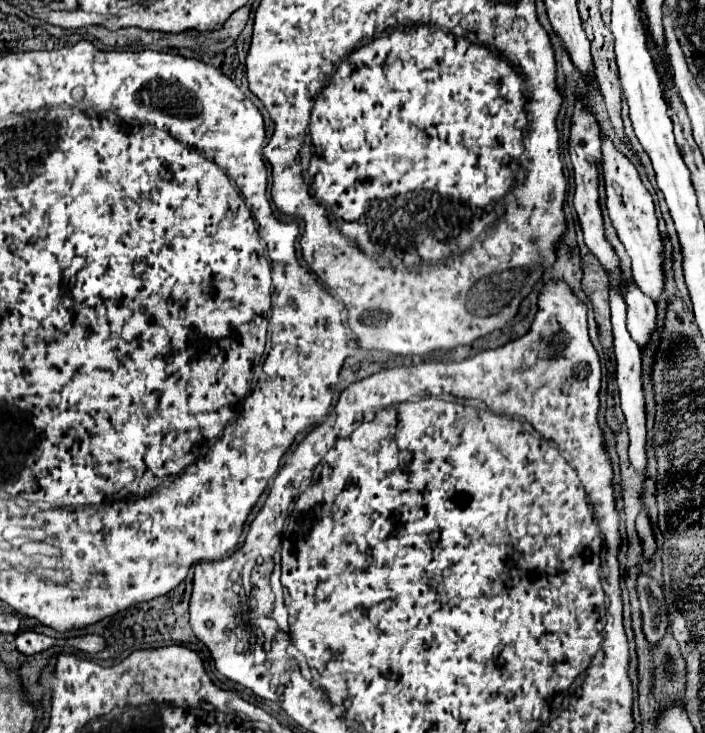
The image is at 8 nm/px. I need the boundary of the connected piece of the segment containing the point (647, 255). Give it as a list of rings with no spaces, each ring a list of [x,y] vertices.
[[[610,140],[602,142],[602,172],[606,186],[606,208],[620,242],[632,258],[634,282],[650,300],[658,302],[664,292],[664,238],[658,230],[652,196],[644,188],[634,164],[622,152],[618,152]]]

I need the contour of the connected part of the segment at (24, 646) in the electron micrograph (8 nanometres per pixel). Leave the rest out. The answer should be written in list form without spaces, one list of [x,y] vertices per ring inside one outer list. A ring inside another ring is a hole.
[[[24,630],[16,636],[16,648],[22,654],[36,654],[36,652],[44,652],[48,648],[52,648],[52,638],[42,634],[42,632],[34,632],[34,630]]]

